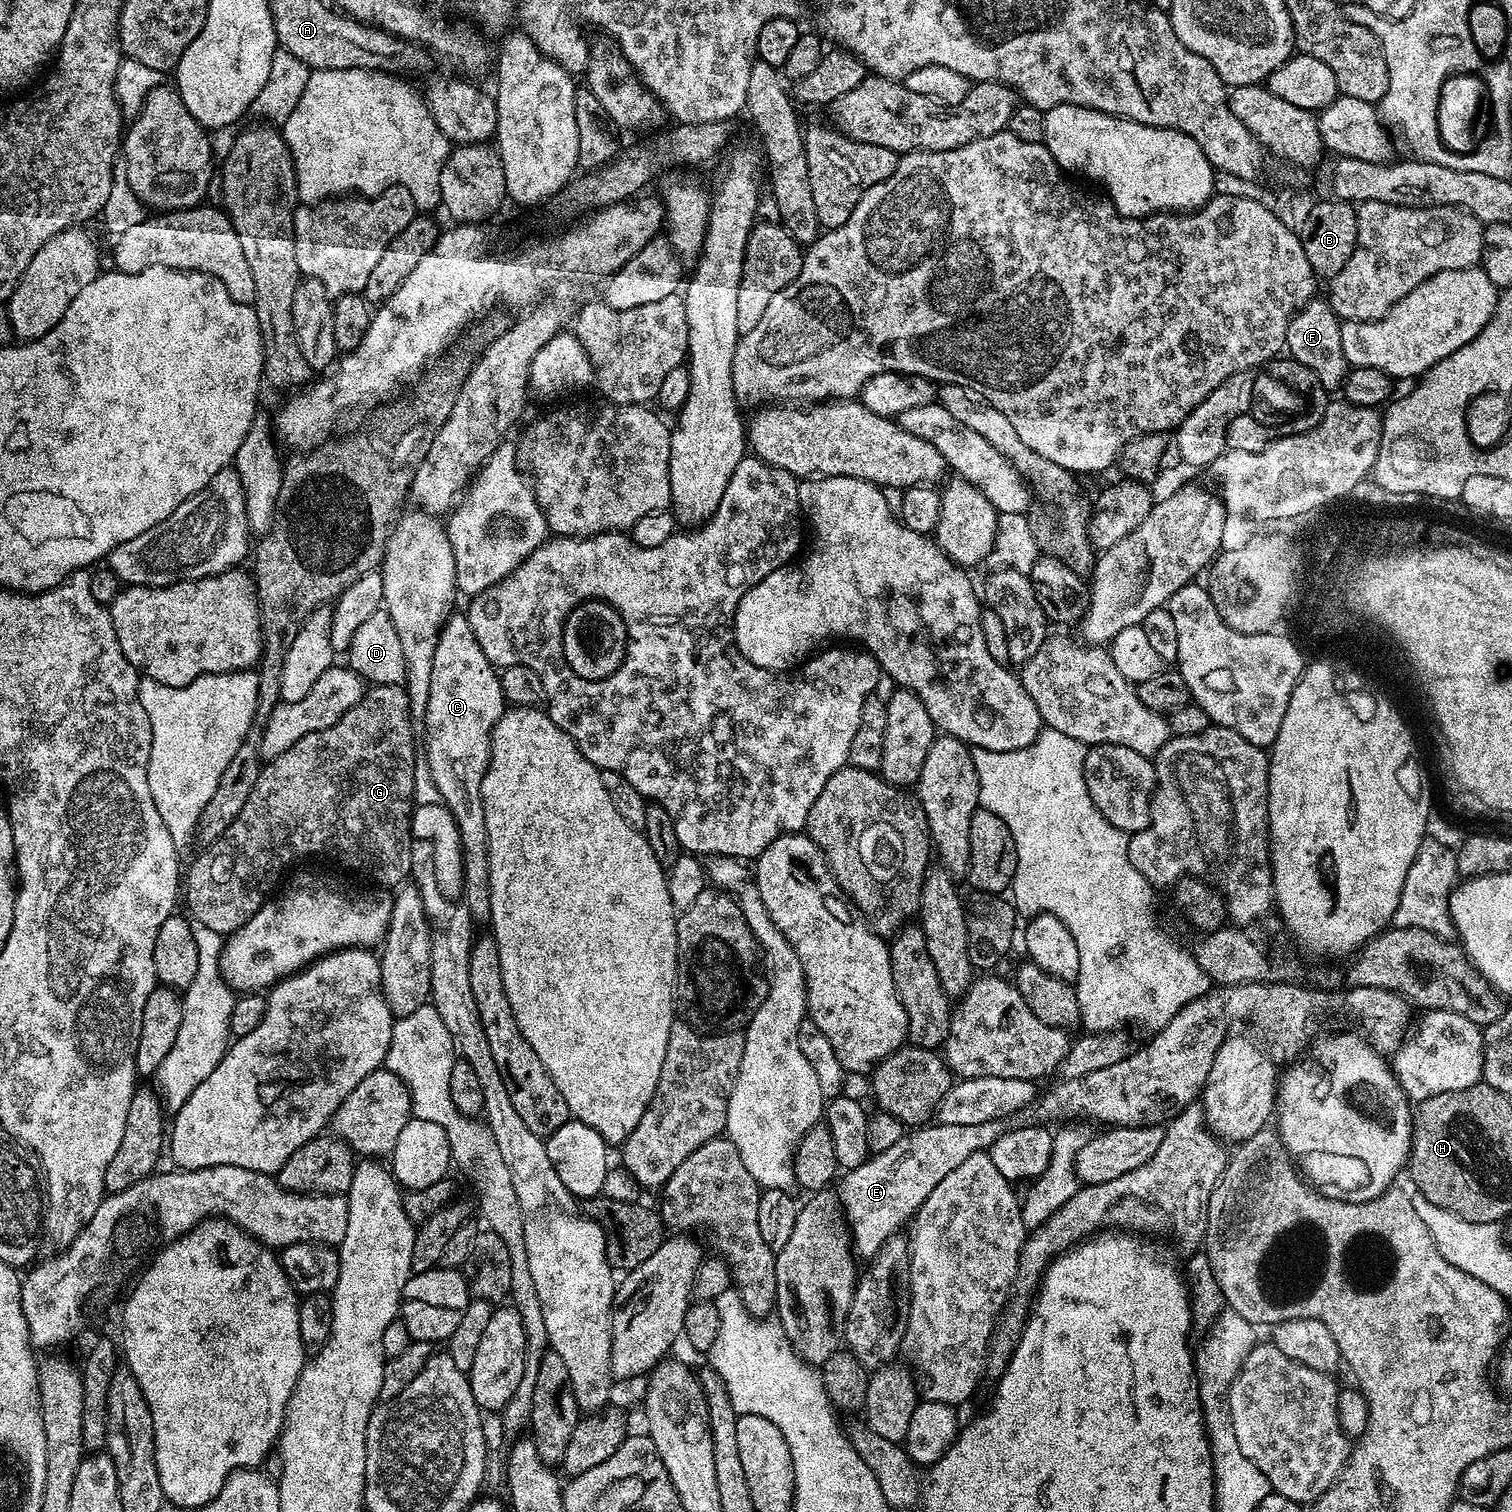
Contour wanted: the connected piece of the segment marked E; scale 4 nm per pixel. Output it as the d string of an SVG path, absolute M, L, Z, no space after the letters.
M1008 1120L977 1122L971 1126L929 1122L905 1131L894 1146L869 1155L862 1166L847 1169L843 1173L844 1181L843 1176L839 1181L838 1195L855 1251L864 1258L875 1256L889 1237L897 1235L900 1227L915 1217L922 1202L930 1198L930 1190L934 1190L950 1170L958 1170L966 1158L991 1149L993 1142L1006 1134L1009 1127Z

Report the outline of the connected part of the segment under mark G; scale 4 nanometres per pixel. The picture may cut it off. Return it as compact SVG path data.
M378 684L369 687L365 691L363 698L357 702L334 726L330 726L321 732L306 734L306 738L298 738L286 754L278 754L278 758L267 761L261 767L258 774L258 782L254 782L254 790L250 790L250 798L246 798L246 806L238 810L238 818L226 826L226 830L213 844L207 845L204 852L192 865L186 868L186 896L188 892L188 908L191 919L199 927L209 928L221 934L231 934L237 932L251 916L261 908L262 905L273 895L272 887L280 880L280 875L284 872L284 867L291 860L296 860L299 856L308 856L311 852L336 852L336 856L348 868L353 868L356 872L365 872L368 876L373 876L375 883L380 886L400 886L411 877L410 870L410 846L412 845L412 813L414 809L413 796L415 794L415 762L418 757L418 736L412 733L412 723L414 717L411 712L411 703L405 689L399 684L384 685Z

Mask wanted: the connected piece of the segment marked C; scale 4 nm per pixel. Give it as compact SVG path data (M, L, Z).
M453 614L449 616L448 620L444 624L444 628L441 630L440 637L438 638L438 644L435 647L433 666L430 673L430 692L429 702L426 704L425 712L422 717L422 723L424 723L424 736L422 732L422 756L427 760L430 768L430 774L433 775L434 786L437 787L440 799L445 807L452 812L454 822L457 823L458 834L461 835L461 850L462 858L464 859L465 868L465 882L463 903L467 904L468 912L472 915L473 921L484 922L491 921L492 911L490 910L490 858L488 857L488 835L486 834L486 814L484 813L484 807L482 806L482 778L486 774L488 769L488 759L490 758L490 750L492 749L492 727L500 721L500 717L504 715L506 711L506 701L502 694L502 686L500 685L500 673L495 664L490 662L490 658L486 658L486 654L482 654L482 646L478 646L478 638L474 638L474 630L470 630L470 622L467 615Z

